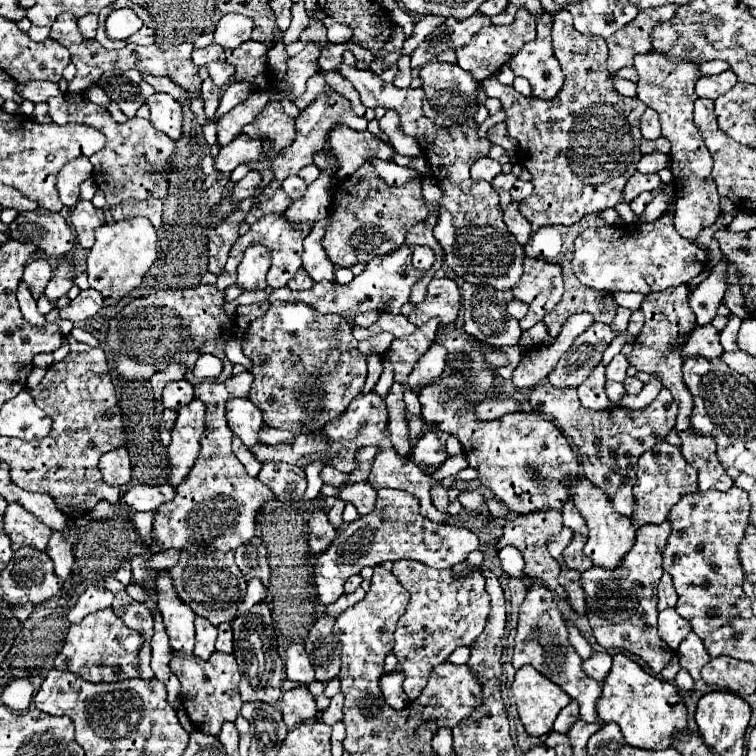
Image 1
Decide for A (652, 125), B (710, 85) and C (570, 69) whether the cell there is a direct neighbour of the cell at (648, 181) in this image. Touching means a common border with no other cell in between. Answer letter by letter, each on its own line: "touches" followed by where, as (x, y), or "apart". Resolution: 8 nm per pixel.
A: apart
B: apart
C: touches (626, 184)

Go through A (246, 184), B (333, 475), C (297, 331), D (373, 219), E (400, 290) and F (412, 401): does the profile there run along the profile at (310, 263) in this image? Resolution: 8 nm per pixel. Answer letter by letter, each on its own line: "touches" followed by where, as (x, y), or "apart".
A: apart
B: apart
C: apart
D: touches (324, 246)
E: touches (325, 280)
F: apart

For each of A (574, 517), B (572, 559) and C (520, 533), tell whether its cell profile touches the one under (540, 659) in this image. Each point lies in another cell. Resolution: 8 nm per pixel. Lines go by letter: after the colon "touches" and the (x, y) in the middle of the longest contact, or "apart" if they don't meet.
A: apart
B: apart
C: touches (545, 586)

